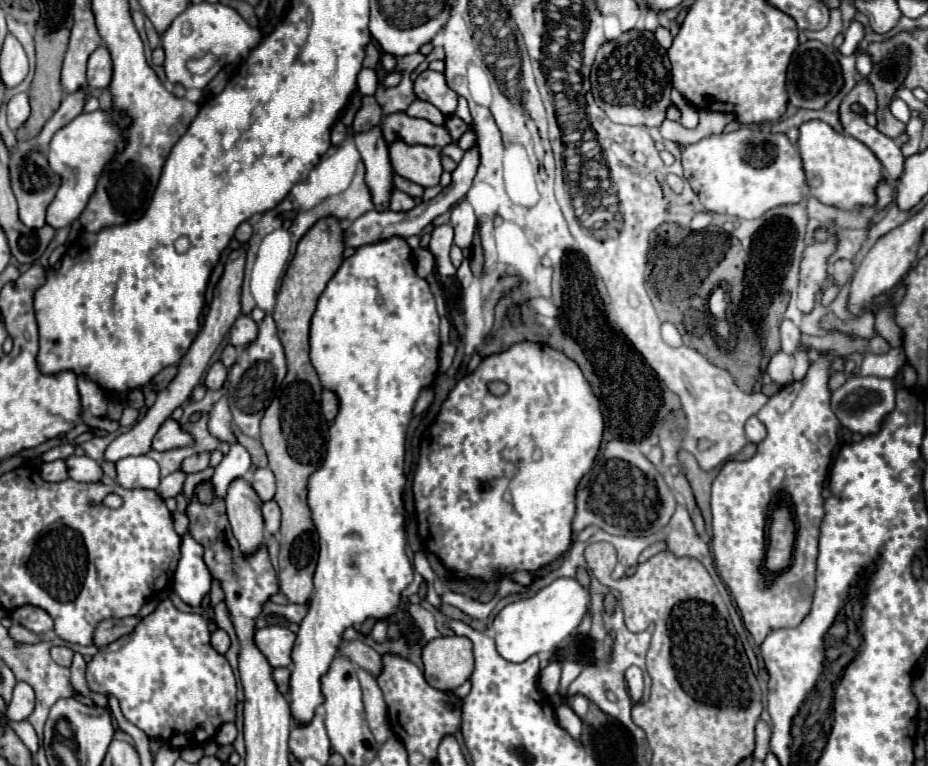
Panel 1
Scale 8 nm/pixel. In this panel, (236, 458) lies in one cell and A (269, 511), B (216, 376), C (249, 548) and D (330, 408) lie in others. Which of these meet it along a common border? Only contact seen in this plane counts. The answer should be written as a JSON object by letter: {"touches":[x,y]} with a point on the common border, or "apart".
{"A":"apart","B":"apart","C":{"touches":[232,482]},"D":"apart"}

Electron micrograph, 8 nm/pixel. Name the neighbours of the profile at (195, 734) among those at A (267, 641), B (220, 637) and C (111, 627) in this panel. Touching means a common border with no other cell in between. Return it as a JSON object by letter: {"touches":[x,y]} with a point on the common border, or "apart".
{"A":"apart","B":{"touches":[214,648]},"C":{"touches":[122,635]}}

